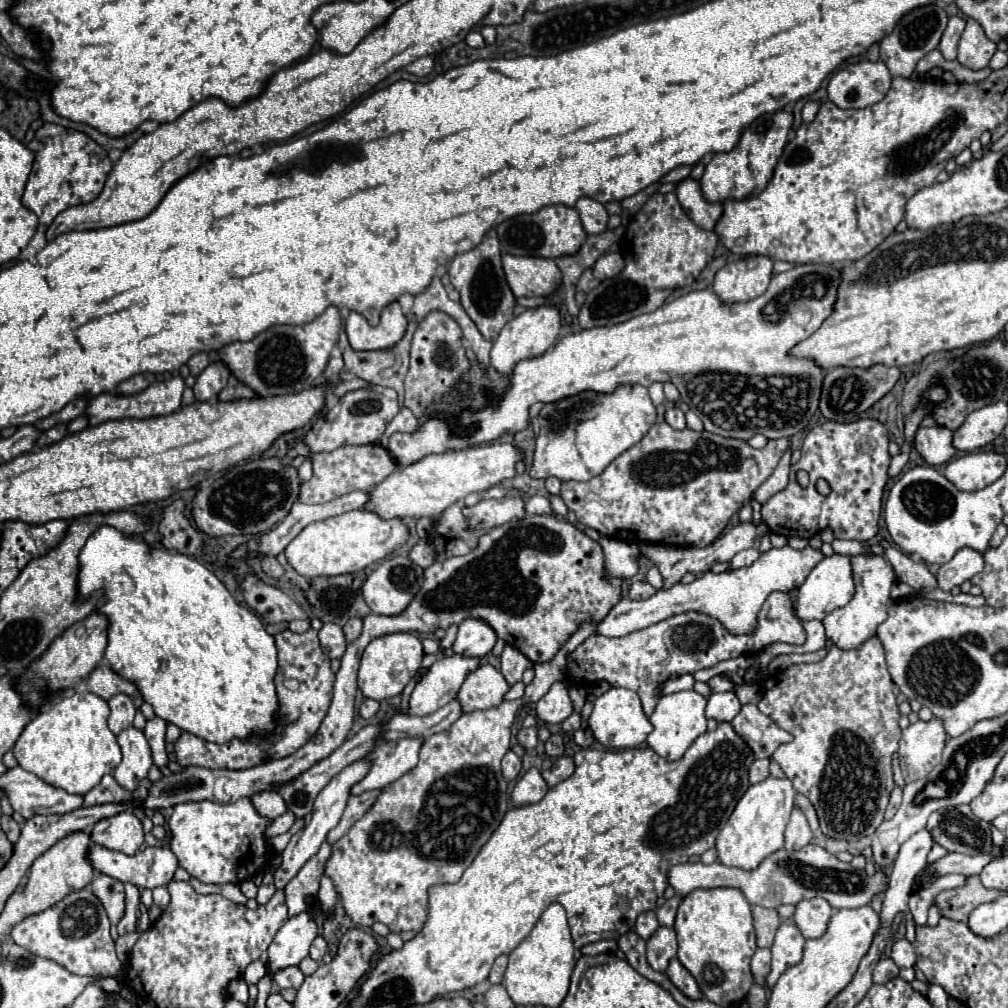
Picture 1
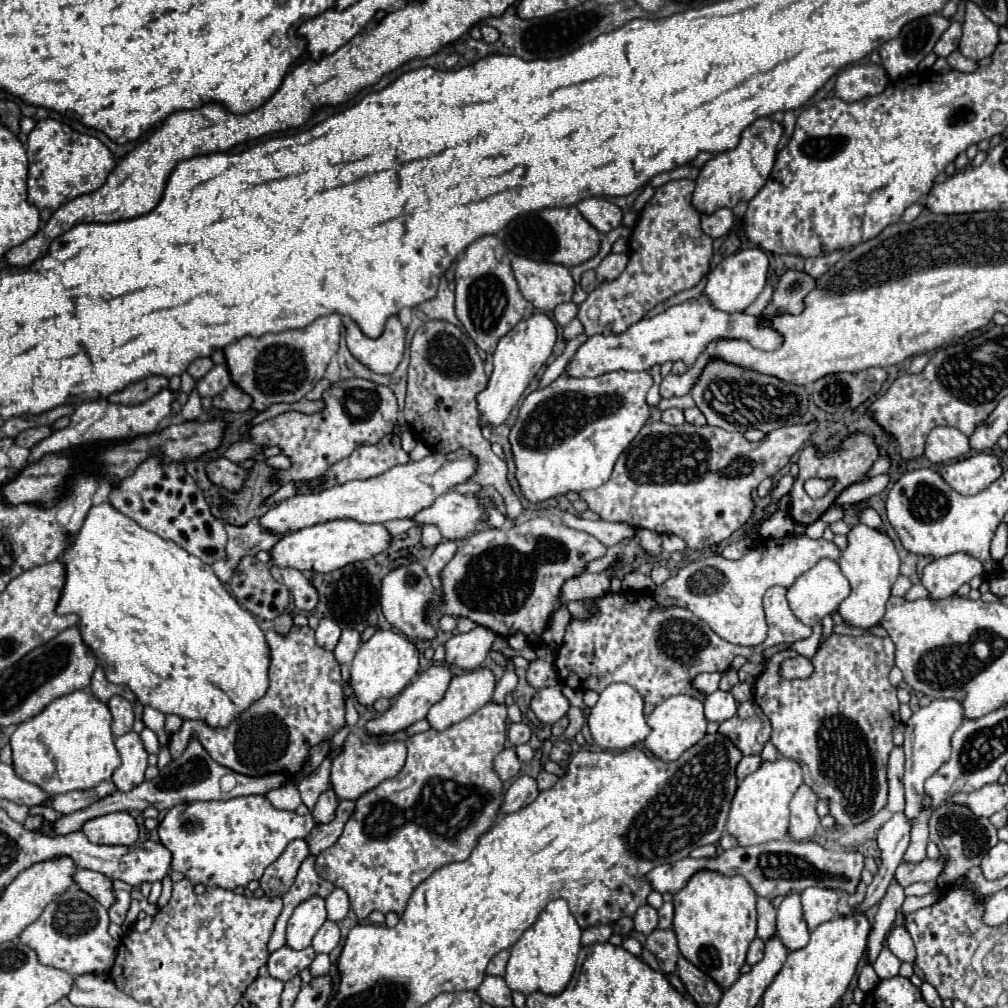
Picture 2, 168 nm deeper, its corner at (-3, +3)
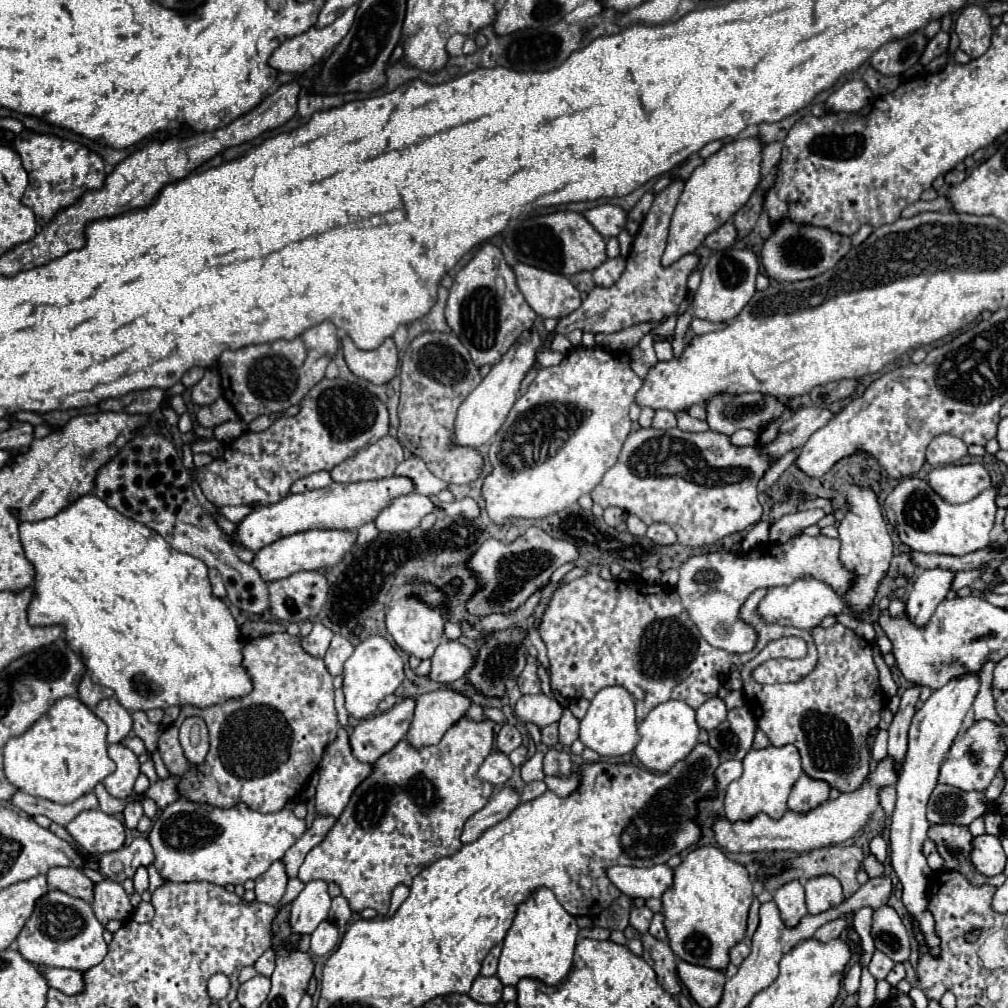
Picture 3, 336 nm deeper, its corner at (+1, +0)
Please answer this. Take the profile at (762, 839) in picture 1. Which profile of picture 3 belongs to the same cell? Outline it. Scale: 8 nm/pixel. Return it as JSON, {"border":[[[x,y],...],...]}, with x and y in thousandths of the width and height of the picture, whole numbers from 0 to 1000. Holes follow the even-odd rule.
{"border":[[[781,738],[777,742],[763,740],[759,744],[745,744],[737,752],[737,770],[723,778],[719,788],[719,810],[723,815],[733,813],[747,813],[753,806],[761,808],[767,813],[773,813],[781,806],[781,790],[793,770],[795,764],[795,752],[789,740]]]}

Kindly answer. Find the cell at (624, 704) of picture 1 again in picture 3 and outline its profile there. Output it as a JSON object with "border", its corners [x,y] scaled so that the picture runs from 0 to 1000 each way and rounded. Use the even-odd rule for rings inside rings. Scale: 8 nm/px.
{"border":[[[602,681],[590,688],[586,694],[586,700],[576,714],[576,724],[574,724],[574,734],[590,744],[594,750],[618,750],[626,746],[636,730],[632,726],[632,716],[630,716],[630,694],[628,690],[616,683],[616,681]]]}

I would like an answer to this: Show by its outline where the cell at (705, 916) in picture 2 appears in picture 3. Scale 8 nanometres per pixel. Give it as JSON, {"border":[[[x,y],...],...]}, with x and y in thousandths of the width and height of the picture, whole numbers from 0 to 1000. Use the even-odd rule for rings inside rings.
{"border":[[[693,839],[670,861],[668,879],[656,893],[666,942],[676,952],[689,958],[719,964],[723,942],[739,929],[741,907],[747,893],[745,873],[739,859],[725,855],[707,839]]]}

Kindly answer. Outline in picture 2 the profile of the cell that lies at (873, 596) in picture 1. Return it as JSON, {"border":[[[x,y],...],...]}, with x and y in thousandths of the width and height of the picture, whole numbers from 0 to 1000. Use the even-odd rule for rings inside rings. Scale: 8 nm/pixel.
{"border":[[[850,519],[840,529],[840,543],[834,549],[832,563],[844,580],[844,590],[832,600],[832,610],[846,622],[862,624],[870,620],[878,610],[878,598],[884,590],[884,580],[892,572],[892,551],[886,537],[878,527]]]}

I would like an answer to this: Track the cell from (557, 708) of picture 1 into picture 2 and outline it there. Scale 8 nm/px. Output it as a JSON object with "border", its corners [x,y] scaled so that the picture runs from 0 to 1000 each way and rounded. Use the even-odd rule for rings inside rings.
{"border":[[[549,680],[531,688],[531,691],[527,693],[527,705],[537,717],[549,719],[564,705],[564,695],[559,691],[557,682]]]}

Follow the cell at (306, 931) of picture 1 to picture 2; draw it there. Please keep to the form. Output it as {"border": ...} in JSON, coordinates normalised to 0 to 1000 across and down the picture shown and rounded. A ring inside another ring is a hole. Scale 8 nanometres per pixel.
{"border":[[[307,890],[305,894],[297,896],[285,918],[285,938],[289,941],[307,939],[311,928],[318,922],[322,912],[324,904],[320,890]]]}

